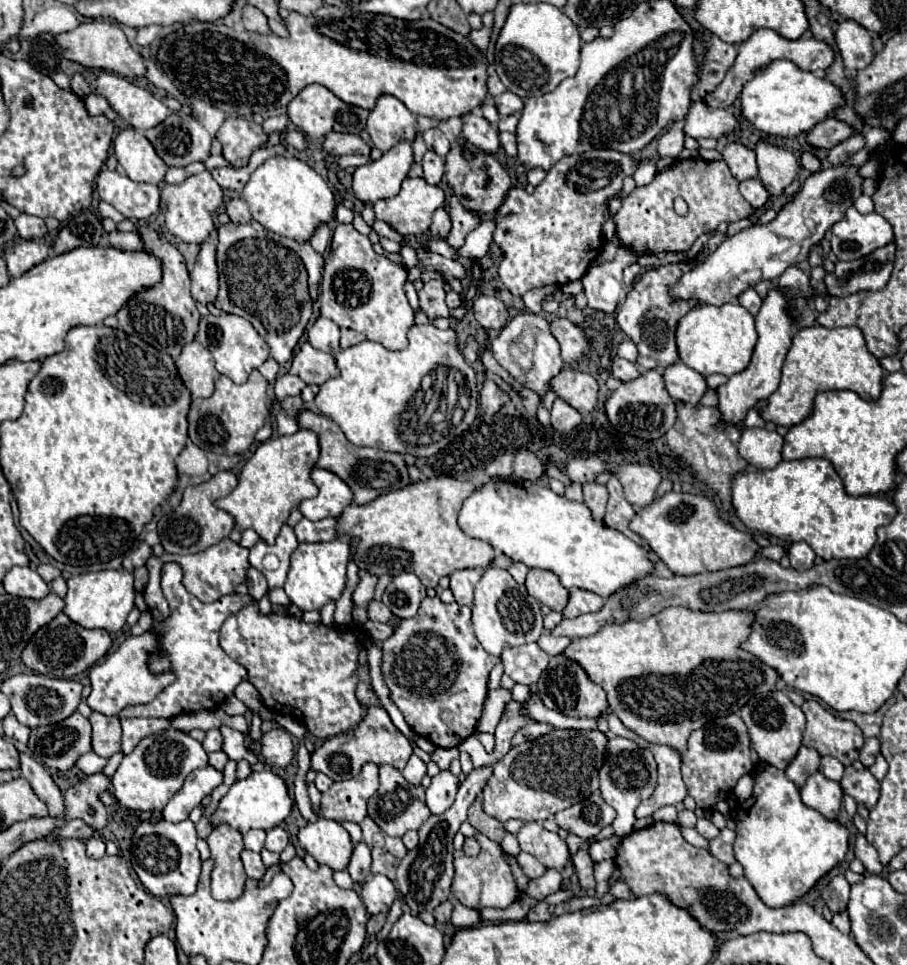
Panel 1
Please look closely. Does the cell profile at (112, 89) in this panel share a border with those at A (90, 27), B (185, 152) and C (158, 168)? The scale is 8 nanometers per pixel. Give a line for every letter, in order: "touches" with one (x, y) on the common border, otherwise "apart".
A: touches (118, 74)
B: touches (162, 121)
C: touches (135, 128)

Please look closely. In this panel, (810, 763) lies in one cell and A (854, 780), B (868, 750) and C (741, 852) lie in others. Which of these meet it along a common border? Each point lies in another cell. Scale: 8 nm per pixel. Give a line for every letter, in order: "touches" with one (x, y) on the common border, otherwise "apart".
A: apart
B: apart
C: touches (791, 779)

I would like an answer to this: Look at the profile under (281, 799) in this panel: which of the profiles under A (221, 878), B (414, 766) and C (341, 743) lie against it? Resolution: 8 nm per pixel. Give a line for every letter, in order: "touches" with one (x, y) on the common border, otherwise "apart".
A: touches (231, 827)
B: apart
C: apart

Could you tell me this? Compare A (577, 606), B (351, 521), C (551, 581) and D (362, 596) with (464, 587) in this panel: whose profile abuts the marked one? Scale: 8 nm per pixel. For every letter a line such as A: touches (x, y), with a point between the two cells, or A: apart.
A: apart
B: touches (462, 569)
C: apart
D: apart

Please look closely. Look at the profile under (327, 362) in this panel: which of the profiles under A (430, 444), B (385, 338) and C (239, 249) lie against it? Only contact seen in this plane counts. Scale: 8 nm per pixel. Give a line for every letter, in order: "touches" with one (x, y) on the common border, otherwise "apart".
A: touches (338, 372)
B: apart
C: touches (295, 350)

